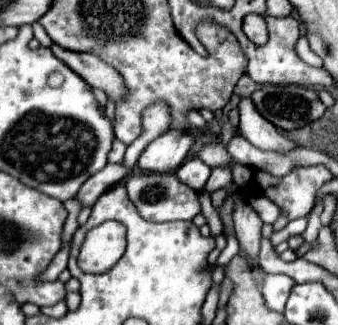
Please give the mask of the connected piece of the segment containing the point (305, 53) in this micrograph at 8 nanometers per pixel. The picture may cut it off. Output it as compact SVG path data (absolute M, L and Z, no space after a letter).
M300 36L298 38L298 42L296 42L296 46L294 46L294 50L296 50L296 54L306 62L306 64L310 64L310 66L322 66L322 60L310 50L310 46L308 46L308 40L304 38L304 36Z

